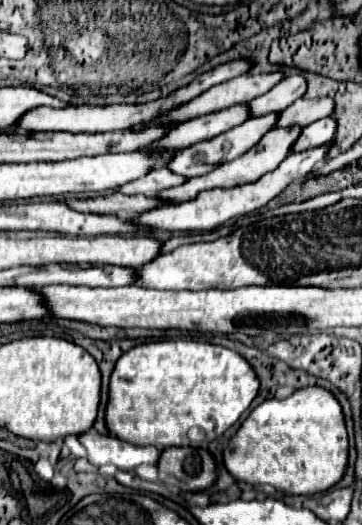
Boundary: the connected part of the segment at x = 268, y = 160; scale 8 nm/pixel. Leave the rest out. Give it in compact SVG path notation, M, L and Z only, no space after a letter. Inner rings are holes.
M289 126L289 128L273 128L271 132L267 132L261 142L257 142L251 150L247 150L243 156L235 158L233 162L227 162L225 166L219 166L217 170L205 174L205 176L197 176L197 178L189 178L185 184L181 184L179 188L173 190L165 190L163 194L159 194L159 198L169 198L171 204L175 202L187 202L193 200L201 190L209 190L209 188L233 188L233 186L241 186L247 182L255 182L257 178L261 178L265 172L275 170L291 152L291 146L297 142L297 134L301 134L301 126Z

